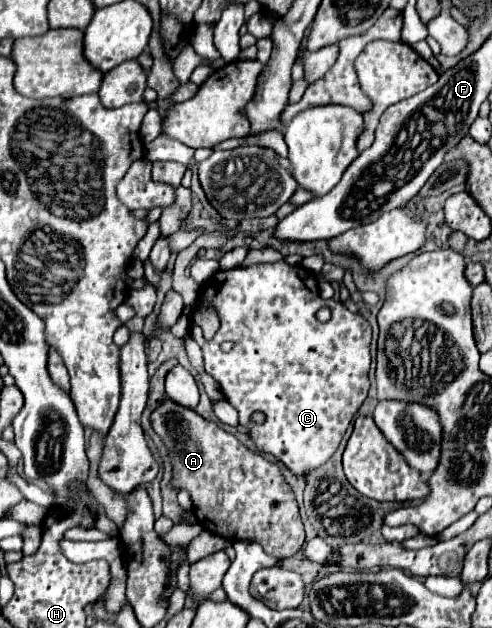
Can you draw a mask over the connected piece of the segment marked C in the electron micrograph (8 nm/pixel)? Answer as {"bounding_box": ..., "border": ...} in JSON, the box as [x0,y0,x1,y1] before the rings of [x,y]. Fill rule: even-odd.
{"bounding_box":[190,260,372,476],"border":[[[278,260],[278,262],[272,262],[272,264],[254,264],[254,266],[248,266],[248,268],[236,266],[236,268],[230,268],[230,270],[224,270],[224,272],[220,270],[220,272],[216,272],[216,274],[212,276],[212,280],[210,280],[208,284],[206,284],[206,286],[202,288],[202,292],[200,292],[200,302],[198,302],[198,306],[200,306],[200,308],[212,306],[212,308],[216,310],[218,318],[220,318],[220,328],[218,328],[214,340],[212,340],[212,342],[206,342],[206,340],[202,338],[202,328],[200,328],[198,324],[192,324],[192,326],[190,326],[190,336],[192,336],[192,338],[200,344],[200,348],[202,348],[206,372],[220,384],[220,390],[222,390],[224,398],[238,410],[240,424],[248,428],[248,436],[250,436],[250,440],[256,444],[256,448],[258,448],[260,452],[272,454],[274,458],[278,458],[278,460],[280,460],[292,474],[296,474],[296,476],[304,476],[306,472],[312,472],[312,470],[316,470],[316,468],[324,466],[324,464],[328,462],[328,458],[336,452],[336,448],[338,448],[338,444],[340,444],[340,440],[342,440],[342,436],[344,436],[344,432],[346,432],[350,420],[354,418],[354,414],[358,412],[358,408],[362,406],[362,402],[364,402],[366,396],[368,396],[368,388],[370,388],[370,380],[368,380],[368,370],[370,370],[370,340],[372,340],[372,328],[370,328],[370,324],[364,320],[362,314],[350,312],[342,302],[336,302],[336,300],[332,300],[332,298],[330,298],[330,300],[324,300],[324,298],[320,296],[320,290],[318,290],[318,276],[316,276],[314,272],[310,272],[310,270],[302,268],[302,266],[290,266],[290,264],[286,264],[284,260]],[[208,288],[216,288],[216,294],[212,296],[212,294],[208,292]],[[322,306],[328,306],[328,308],[332,310],[332,318],[330,318],[328,322],[324,322],[324,324],[316,320],[316,312],[318,312]],[[226,340],[230,340],[230,342],[236,344],[228,354],[222,352],[220,346],[218,346],[218,344],[222,344],[222,342],[226,342]],[[256,410],[262,410],[262,412],[266,414],[266,422],[264,422],[262,426],[256,426],[256,424],[250,422],[250,414],[256,412]]]}

